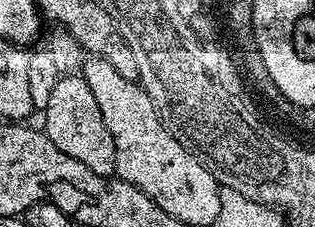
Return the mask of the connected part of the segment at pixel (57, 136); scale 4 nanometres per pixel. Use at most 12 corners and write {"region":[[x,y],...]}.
{"region":[[83,74],[61,77],[44,134],[99,175],[116,175],[114,137]]}

